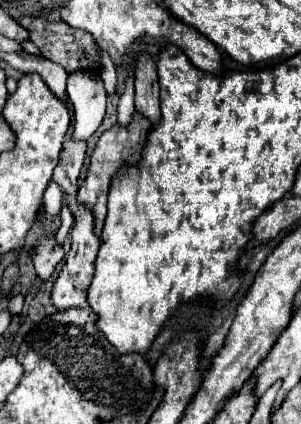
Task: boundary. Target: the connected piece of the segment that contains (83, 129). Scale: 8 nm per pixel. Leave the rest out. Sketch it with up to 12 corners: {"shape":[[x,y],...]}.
{"shape":[[75,71],[67,95],[73,141],[87,141],[105,115],[101,77]]}

